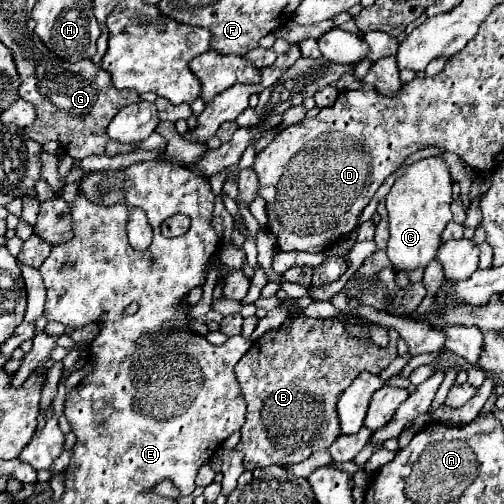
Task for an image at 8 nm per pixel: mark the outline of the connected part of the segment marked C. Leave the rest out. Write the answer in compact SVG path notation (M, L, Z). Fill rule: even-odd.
M424 158L406 168L406 174L398 178L386 196L388 208L388 230L390 240L386 254L400 274L410 274L416 268L426 268L440 246L440 234L452 220L452 178L446 164L438 158Z

